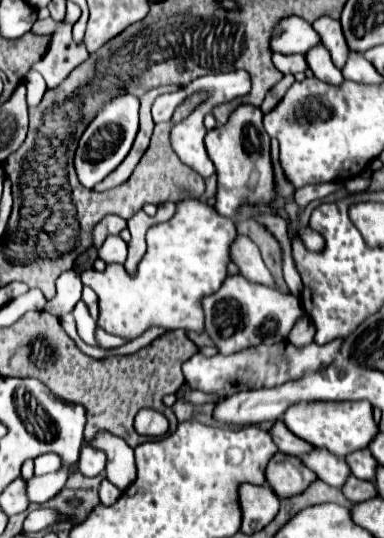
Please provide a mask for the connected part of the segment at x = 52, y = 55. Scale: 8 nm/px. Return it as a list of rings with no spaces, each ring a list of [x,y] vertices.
[[[51,17],[37,20],[32,32],[37,35],[48,34],[49,46],[45,56],[36,62],[32,69],[43,74],[48,89],[56,88],[75,70],[85,58],[89,58],[85,46],[77,46],[71,40],[71,26],[69,22],[53,22]]]

